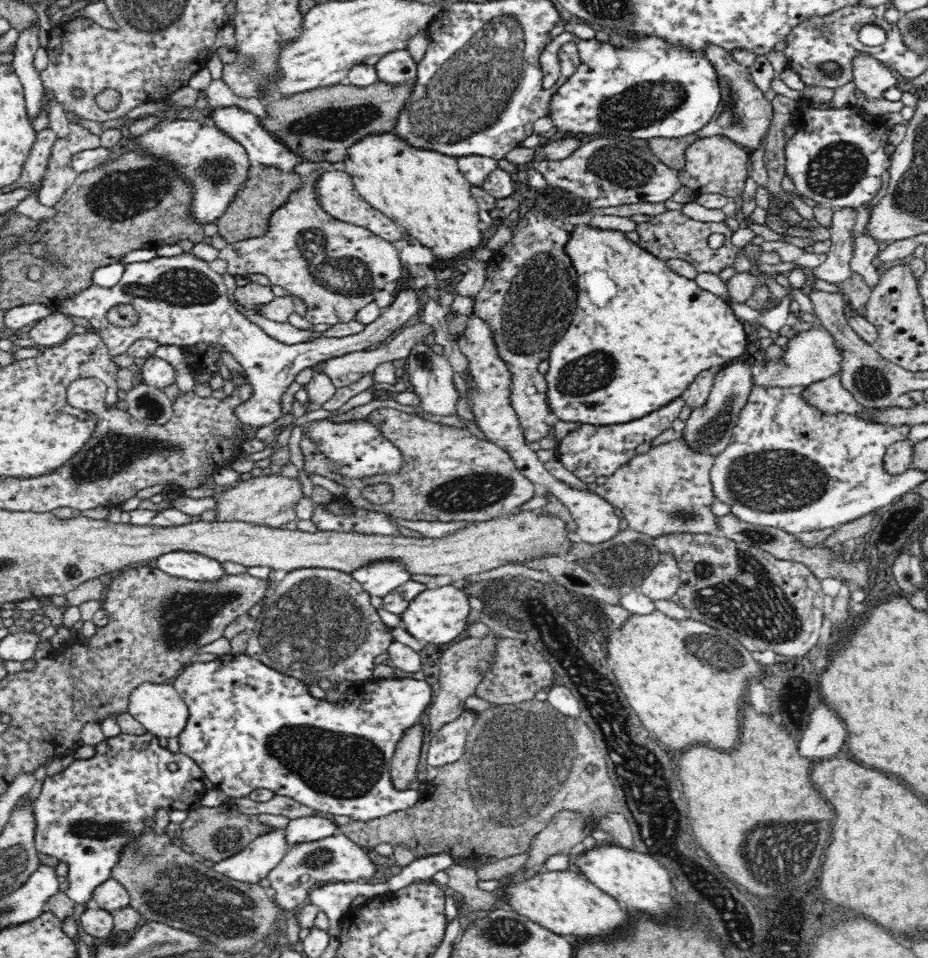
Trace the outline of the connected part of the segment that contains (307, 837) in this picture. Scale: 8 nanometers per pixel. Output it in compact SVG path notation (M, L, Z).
M317 815L295 820L290 819L290 823L284 829L288 846L294 843L318 840L330 835L336 835L339 832L336 823L330 822L328 818L320 818Z

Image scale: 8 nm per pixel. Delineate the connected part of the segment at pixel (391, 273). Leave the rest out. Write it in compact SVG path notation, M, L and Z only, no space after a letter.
M321 170L310 173L310 178L288 195L288 200L269 216L268 230L262 236L228 243L219 250L219 258L228 263L226 274L233 277L262 274L270 279L271 285L280 286L291 296L304 301L307 307L305 318L312 325L336 325L355 320L364 306L375 302L376 292L401 278L403 263L391 242L360 225L335 219L322 209L316 199L316 182L320 174Z

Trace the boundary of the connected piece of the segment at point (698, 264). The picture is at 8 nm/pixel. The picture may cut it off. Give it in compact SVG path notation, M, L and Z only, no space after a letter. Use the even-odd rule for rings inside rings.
M667 209L664 214L653 216L648 222L640 222L637 224L638 242L635 242L640 248L647 250L662 261L669 259L684 260L698 271L698 273L720 274L724 268L732 268L736 261L739 250L732 244L730 238L734 231L721 222L701 222L688 217L686 214L677 210ZM712 234L724 234L725 241L718 249L712 249L708 245L708 237Z

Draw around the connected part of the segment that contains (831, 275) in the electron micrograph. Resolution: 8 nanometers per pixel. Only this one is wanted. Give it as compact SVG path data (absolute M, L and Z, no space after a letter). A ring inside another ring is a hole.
M835 208L830 226L831 246L826 261L812 268L816 279L830 284L840 284L852 276L850 267L853 257L851 229L857 219L857 211L853 208Z

